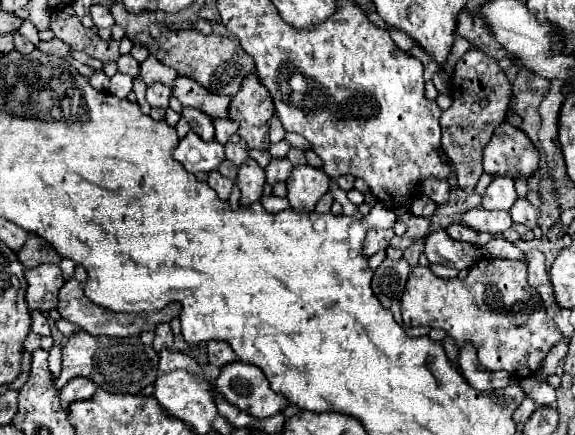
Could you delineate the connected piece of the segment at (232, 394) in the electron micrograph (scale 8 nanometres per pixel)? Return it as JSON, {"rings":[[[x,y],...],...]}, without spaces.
{"rings":[[[241,360],[221,368],[219,378],[215,380],[215,390],[233,406],[257,418],[273,416],[287,406],[287,398],[271,390],[263,372],[251,364],[243,364]]]}

